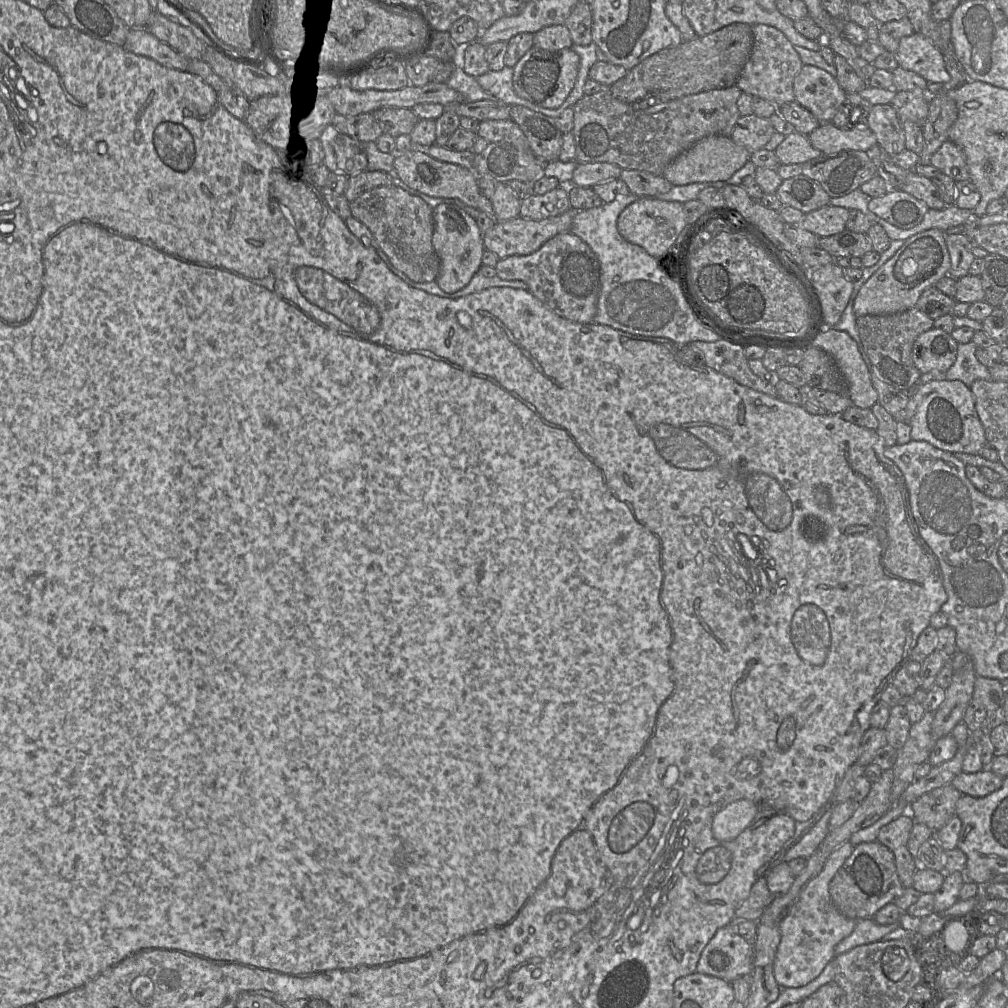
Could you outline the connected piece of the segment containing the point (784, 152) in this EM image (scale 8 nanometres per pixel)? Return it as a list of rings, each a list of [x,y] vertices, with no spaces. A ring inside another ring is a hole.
[[[797,131],[785,136],[774,150],[780,164],[803,164],[823,155],[812,146],[807,136]]]

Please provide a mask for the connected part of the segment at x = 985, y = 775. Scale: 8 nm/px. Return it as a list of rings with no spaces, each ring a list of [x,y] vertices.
[[[984,768],[975,773],[961,772],[950,784],[963,795],[982,798],[1001,788],[1003,780],[1004,777],[993,773],[989,768]]]

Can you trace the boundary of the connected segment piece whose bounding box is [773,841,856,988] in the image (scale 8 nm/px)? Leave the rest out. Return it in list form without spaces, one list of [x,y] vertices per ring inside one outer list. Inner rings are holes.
[[[847,841],[833,850],[821,872],[807,884],[781,920],[780,942],[773,965],[775,980],[781,988],[801,987],[817,978],[834,959],[835,946],[853,932],[856,920],[842,915],[833,905],[829,893],[830,881],[853,849]]]

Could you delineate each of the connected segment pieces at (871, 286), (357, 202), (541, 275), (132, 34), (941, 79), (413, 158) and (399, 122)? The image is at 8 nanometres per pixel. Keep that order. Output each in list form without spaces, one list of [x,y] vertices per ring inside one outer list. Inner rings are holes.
[[[933,228],[919,232],[904,241],[901,248],[860,288],[853,304],[856,317],[886,315],[914,308],[921,294],[950,270],[950,256],[945,233]]]
[[[391,185],[366,191],[349,204],[351,215],[370,230],[396,269],[414,282],[436,280],[440,273],[440,260],[432,244],[433,209],[425,201]]]
[[[560,233],[529,255],[499,259],[496,274],[503,280],[523,281],[529,292],[556,315],[579,323],[593,323],[601,291],[601,267],[596,254],[581,238]]]
[[[130,28],[122,47],[168,68],[180,71],[187,71],[188,69],[189,58],[160,41],[147,29]]]
[[[914,32],[902,37],[895,59],[900,67],[917,73],[930,84],[945,84],[951,79],[942,52],[922,34]]]
[[[414,147],[406,152],[395,153],[394,175],[410,188],[423,194],[437,198],[460,200],[494,218],[494,209],[491,200],[487,199],[481,193],[476,175],[472,170],[437,160],[428,155],[424,149],[426,148]]]
[[[379,108],[372,112],[383,133],[396,138],[409,135],[420,120],[408,108]]]

